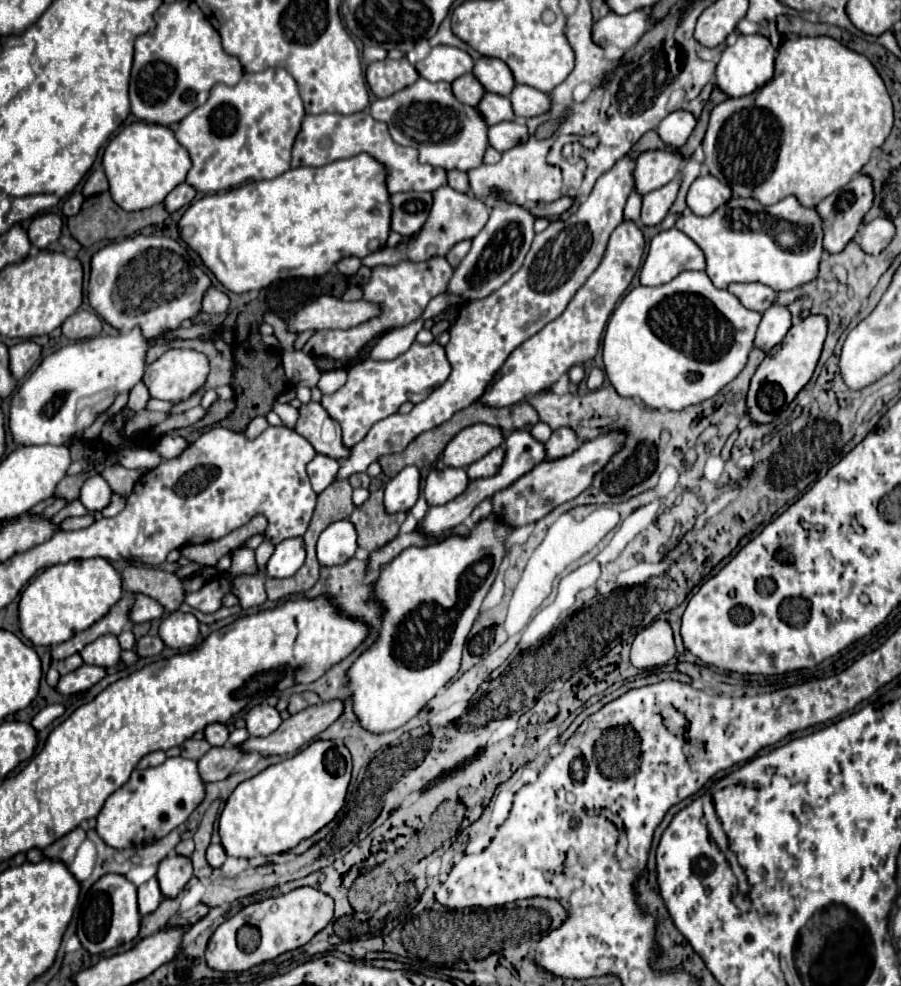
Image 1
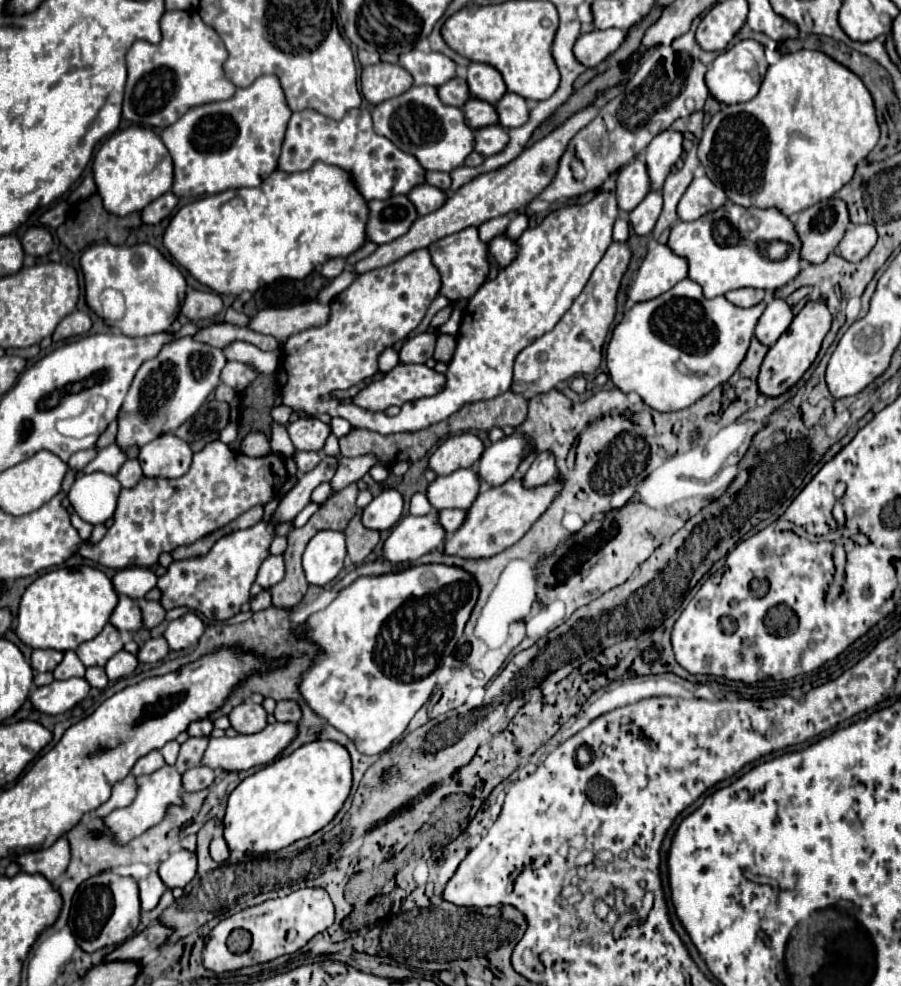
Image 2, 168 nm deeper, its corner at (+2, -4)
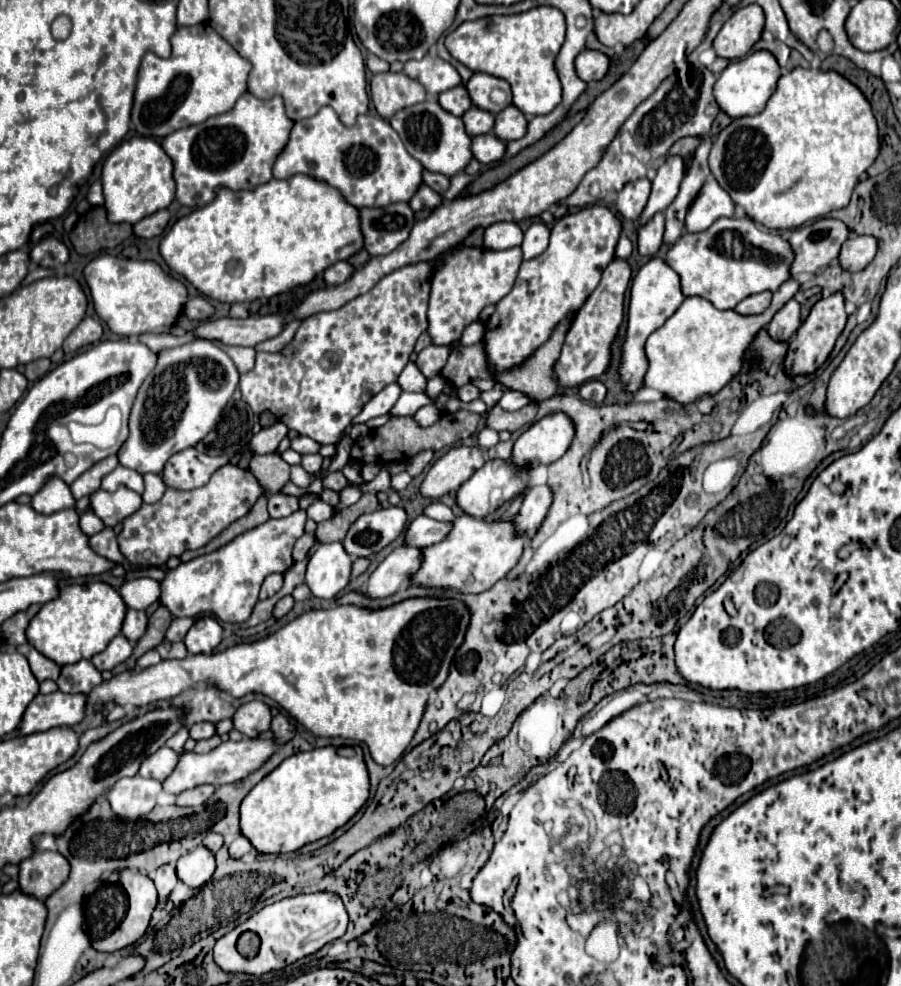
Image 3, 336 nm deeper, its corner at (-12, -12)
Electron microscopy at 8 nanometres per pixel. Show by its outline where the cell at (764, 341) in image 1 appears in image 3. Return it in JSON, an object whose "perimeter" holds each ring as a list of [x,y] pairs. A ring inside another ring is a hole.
{"perimeter":[[[792,298],[784,308],[780,308],[772,322],[768,324],[768,334],[774,338],[774,340],[780,340],[780,342],[788,342],[796,330],[800,328],[800,304]]]}

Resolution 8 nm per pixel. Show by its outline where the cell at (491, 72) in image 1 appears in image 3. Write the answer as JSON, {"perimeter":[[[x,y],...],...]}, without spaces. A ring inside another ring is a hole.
{"perimeter":[[[476,72],[476,74],[468,80],[466,88],[468,88],[468,92],[470,92],[472,102],[474,102],[478,108],[488,110],[488,112],[492,112],[492,114],[498,114],[498,112],[502,112],[506,106],[512,104],[510,84],[508,84],[506,80],[502,80],[502,78],[496,78],[496,76],[484,74],[484,72]],[[494,88],[500,88],[500,90],[506,92],[506,102],[504,102],[504,106],[498,106],[498,104],[492,102],[492,90],[494,90]]]}

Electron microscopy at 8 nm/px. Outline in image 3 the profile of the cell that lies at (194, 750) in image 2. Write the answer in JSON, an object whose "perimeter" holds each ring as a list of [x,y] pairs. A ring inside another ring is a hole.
{"perimeter":[[[212,736],[212,738],[208,738],[208,740],[200,740],[200,742],[196,742],[194,752],[196,752],[196,754],[206,754],[206,752],[214,750],[220,742],[222,742],[222,740],[220,740],[220,736]]]}

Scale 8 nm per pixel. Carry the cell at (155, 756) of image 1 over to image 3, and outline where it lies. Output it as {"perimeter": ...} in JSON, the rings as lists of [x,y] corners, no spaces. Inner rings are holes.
{"perimeter":[[[164,746],[156,754],[152,754],[148,760],[142,762],[138,774],[144,778],[154,778],[158,782],[164,782],[174,772],[176,764],[178,764],[178,754],[172,748]]]}

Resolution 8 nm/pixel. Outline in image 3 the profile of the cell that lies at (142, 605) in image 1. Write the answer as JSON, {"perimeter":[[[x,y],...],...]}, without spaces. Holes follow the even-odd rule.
{"perimeter":[[[128,610],[128,612],[126,612],[126,620],[124,620],[124,624],[122,624],[122,634],[124,634],[132,644],[136,644],[136,642],[140,640],[140,636],[144,636],[146,626],[148,626],[148,616],[146,616],[146,612],[142,612],[142,610]]]}

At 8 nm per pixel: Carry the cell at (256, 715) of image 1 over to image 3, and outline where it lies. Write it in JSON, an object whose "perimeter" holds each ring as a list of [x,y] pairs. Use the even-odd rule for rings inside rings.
{"perimeter":[[[252,700],[242,704],[236,714],[234,714],[234,728],[238,732],[242,732],[248,738],[258,738],[260,734],[270,730],[270,722],[272,722],[272,714],[270,708],[260,702],[260,700]]]}

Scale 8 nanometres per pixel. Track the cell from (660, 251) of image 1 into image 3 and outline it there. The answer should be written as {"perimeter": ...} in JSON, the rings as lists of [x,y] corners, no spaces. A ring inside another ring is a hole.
{"perimeter":[[[652,258],[648,264],[644,264],[640,272],[636,274],[636,278],[632,280],[630,290],[632,290],[632,296],[628,304],[628,328],[626,328],[626,338],[622,346],[624,352],[622,352],[622,362],[620,362],[620,374],[624,372],[632,374],[632,378],[628,380],[628,390],[636,392],[642,386],[642,378],[648,368],[648,362],[644,356],[646,338],[678,310],[678,306],[682,304],[686,296],[680,288],[680,276],[676,276],[676,272],[668,268],[668,262],[664,258]]]}

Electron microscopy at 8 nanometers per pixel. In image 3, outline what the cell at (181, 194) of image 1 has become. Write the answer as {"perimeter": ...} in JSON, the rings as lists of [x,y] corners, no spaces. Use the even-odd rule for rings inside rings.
{"perimeter":[[[158,210],[158,212],[142,218],[134,226],[134,232],[142,238],[154,238],[154,236],[160,236],[164,232],[168,222],[170,222],[170,210]]]}

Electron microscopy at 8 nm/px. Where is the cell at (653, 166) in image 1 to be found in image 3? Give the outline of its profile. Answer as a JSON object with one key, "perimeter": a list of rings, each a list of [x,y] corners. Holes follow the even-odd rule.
{"perimeter":[[[648,178],[642,180],[634,180],[632,184],[626,184],[622,188],[622,192],[618,194],[618,212],[624,218],[630,220],[638,220],[640,212],[644,212],[644,204],[648,204],[648,196],[652,190],[652,182]]]}

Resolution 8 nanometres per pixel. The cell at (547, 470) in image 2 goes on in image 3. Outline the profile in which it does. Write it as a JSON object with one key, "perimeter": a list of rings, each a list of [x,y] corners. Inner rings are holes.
{"perimeter":[[[548,484],[532,486],[526,494],[526,500],[524,500],[518,516],[516,516],[518,530],[536,532],[540,528],[540,524],[544,522],[550,504],[552,504],[552,488]]]}

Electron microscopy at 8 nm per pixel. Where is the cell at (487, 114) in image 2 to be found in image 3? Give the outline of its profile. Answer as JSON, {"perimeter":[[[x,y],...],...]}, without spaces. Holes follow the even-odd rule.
{"perimeter":[[[476,106],[470,108],[470,112],[466,112],[462,116],[464,124],[466,124],[466,132],[474,138],[474,136],[480,136],[480,134],[488,134],[492,132],[492,124],[494,124],[494,114],[490,112],[484,112]]]}

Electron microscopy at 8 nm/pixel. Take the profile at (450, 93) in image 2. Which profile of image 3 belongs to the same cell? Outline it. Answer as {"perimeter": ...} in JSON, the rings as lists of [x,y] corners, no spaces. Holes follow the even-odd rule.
{"perimeter":[[[464,84],[452,88],[452,90],[446,90],[438,96],[438,102],[444,110],[448,110],[450,114],[454,116],[464,116],[464,112],[468,112],[472,108],[472,100],[468,96],[468,90]]]}

